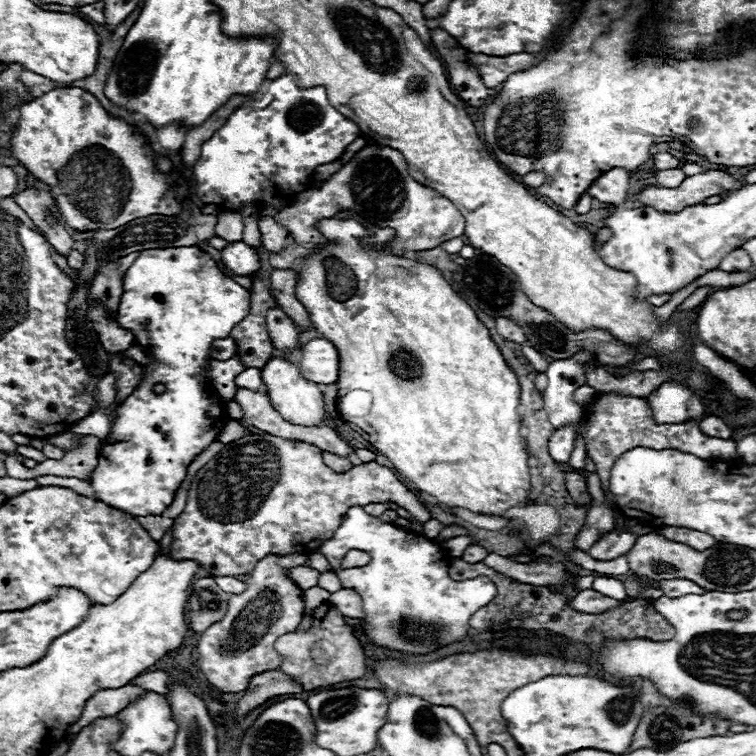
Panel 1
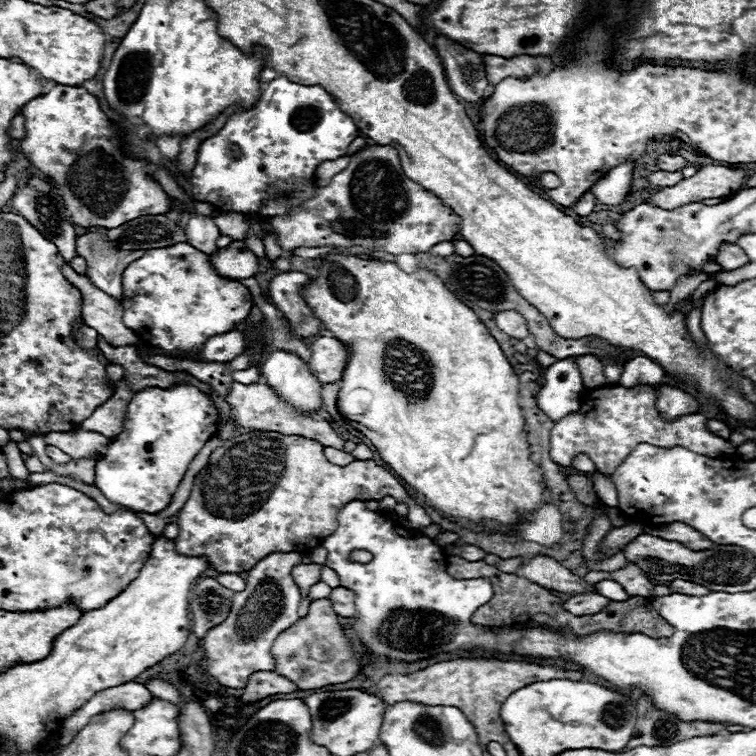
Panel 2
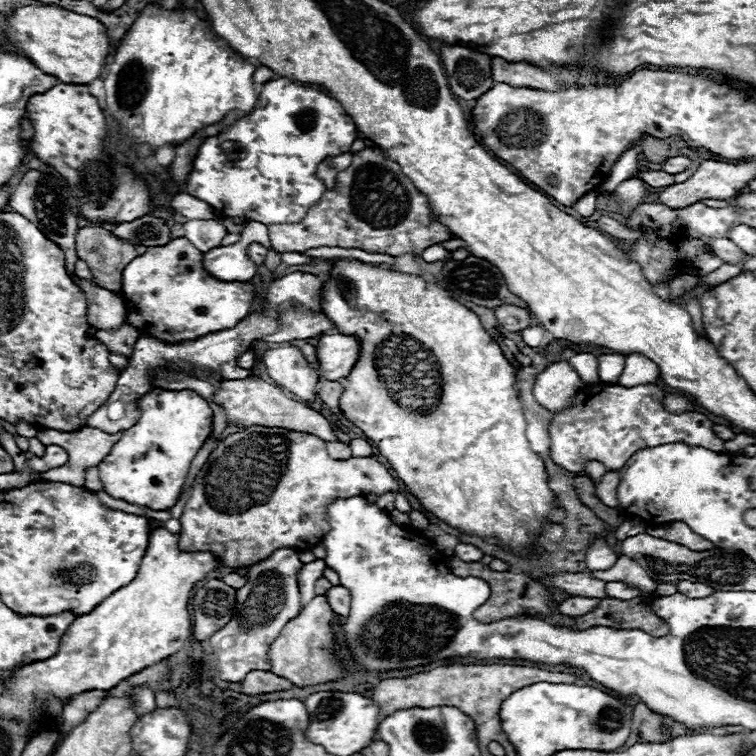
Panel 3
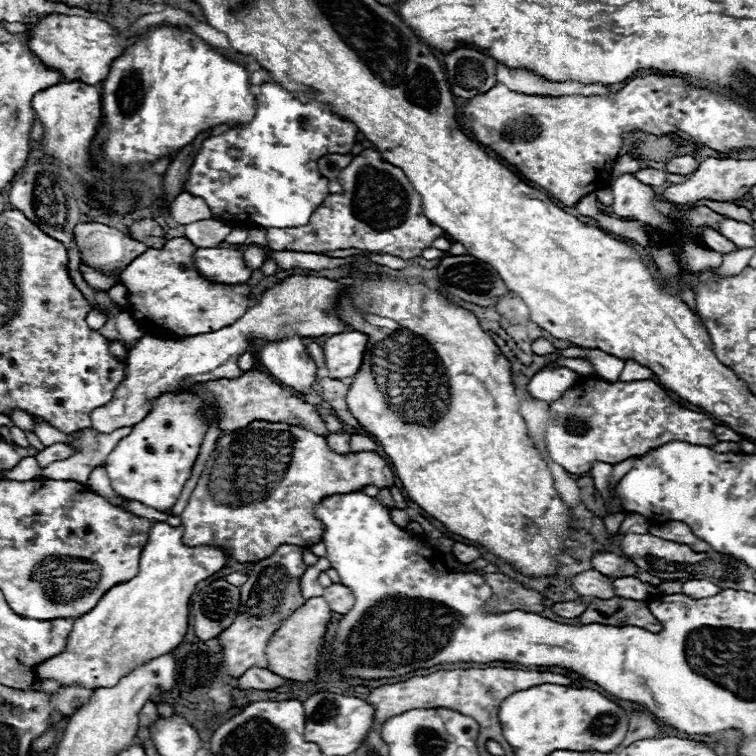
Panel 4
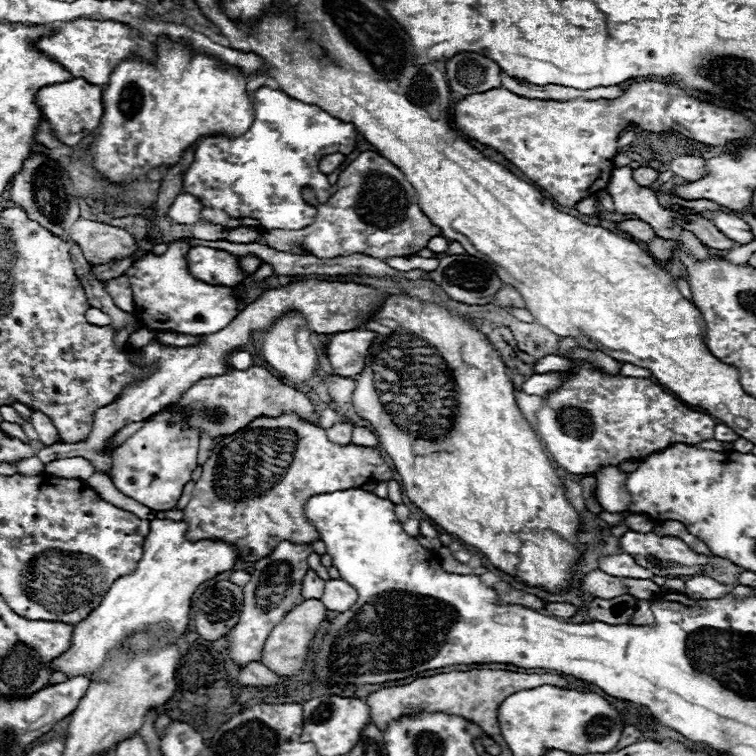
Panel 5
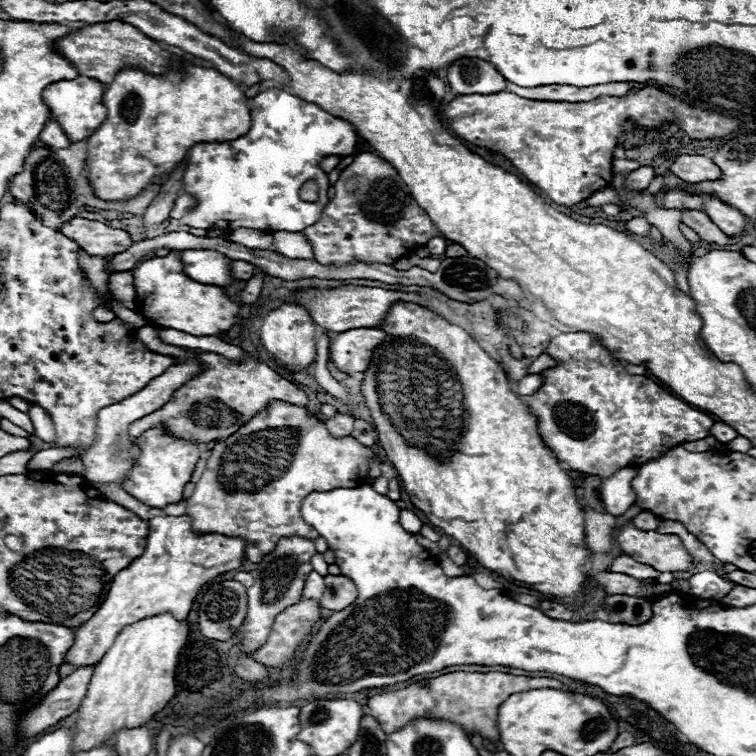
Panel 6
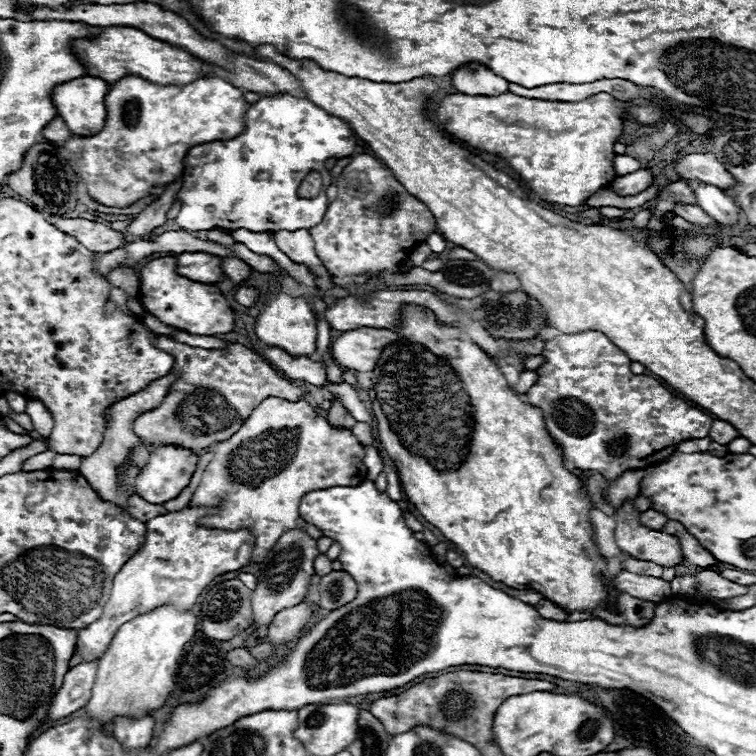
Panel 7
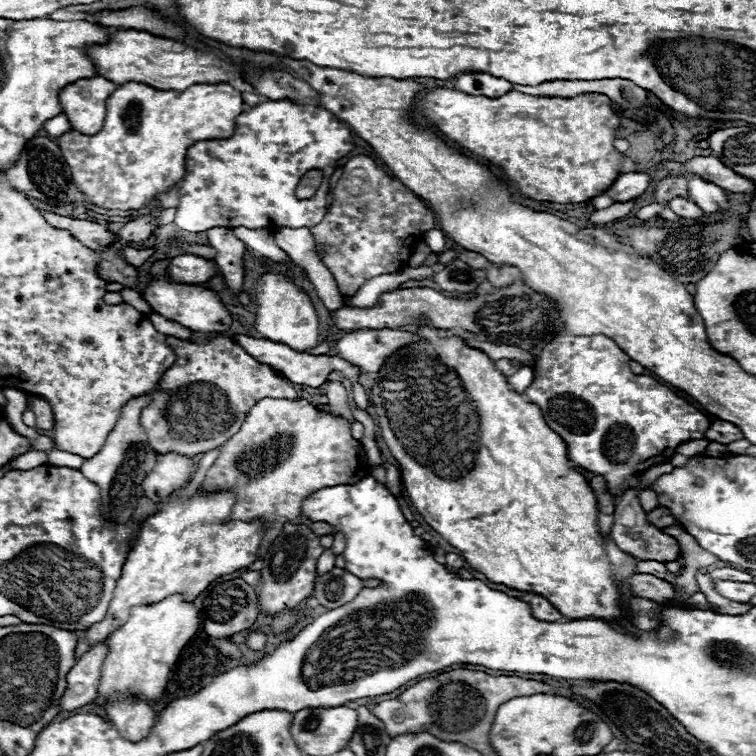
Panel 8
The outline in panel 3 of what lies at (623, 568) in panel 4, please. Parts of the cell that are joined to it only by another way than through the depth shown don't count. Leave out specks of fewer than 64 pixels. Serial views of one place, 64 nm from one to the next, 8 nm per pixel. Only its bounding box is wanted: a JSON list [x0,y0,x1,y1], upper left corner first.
[586,540,616,570]

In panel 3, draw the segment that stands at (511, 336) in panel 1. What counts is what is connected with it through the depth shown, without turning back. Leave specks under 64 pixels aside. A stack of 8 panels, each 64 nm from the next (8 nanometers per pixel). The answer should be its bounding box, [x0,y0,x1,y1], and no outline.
[494,304,532,332]

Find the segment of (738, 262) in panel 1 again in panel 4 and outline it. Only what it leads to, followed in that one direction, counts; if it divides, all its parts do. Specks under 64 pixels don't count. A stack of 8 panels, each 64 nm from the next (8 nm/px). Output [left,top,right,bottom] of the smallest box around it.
[700,226,736,254]

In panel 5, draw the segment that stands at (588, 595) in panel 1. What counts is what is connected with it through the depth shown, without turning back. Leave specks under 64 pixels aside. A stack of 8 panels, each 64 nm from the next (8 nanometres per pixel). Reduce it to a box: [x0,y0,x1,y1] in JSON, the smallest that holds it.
[544,602,576,618]

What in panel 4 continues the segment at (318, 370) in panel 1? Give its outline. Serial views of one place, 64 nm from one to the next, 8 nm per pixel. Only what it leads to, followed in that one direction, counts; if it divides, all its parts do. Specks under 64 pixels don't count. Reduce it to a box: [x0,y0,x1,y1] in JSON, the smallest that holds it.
[322,330,368,380]

